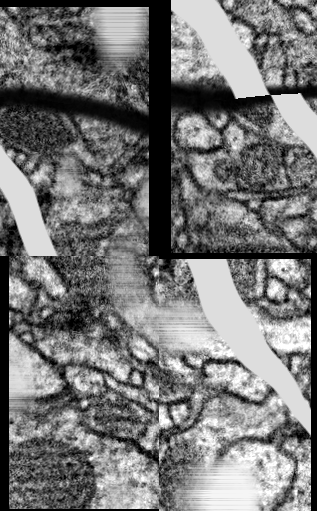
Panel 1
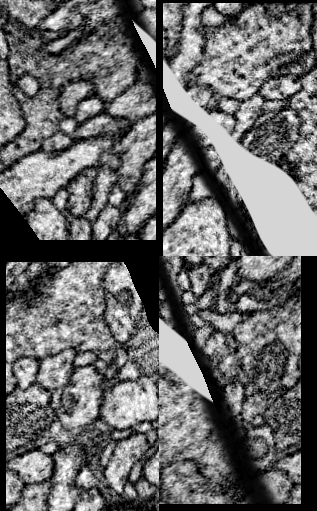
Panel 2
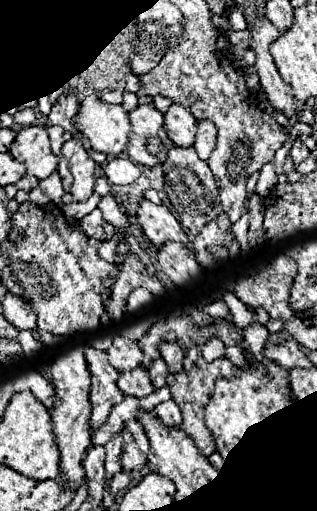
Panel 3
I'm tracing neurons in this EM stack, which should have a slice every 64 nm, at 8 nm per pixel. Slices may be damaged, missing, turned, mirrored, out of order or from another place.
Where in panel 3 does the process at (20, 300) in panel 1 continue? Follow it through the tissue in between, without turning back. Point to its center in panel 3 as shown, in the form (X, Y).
(31, 144)

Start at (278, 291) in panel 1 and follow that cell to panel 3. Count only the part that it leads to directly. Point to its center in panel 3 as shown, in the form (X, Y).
(157, 372)

